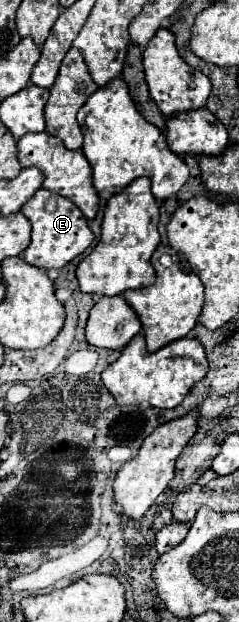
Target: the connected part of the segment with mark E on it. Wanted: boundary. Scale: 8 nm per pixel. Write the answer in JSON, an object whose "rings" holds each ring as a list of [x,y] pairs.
{"rings":[[[39,189],[31,197],[31,201],[27,201],[27,205],[23,205],[21,213],[31,221],[31,245],[25,249],[23,257],[33,267],[61,269],[71,259],[81,255],[95,239],[83,213],[69,199],[65,199],[57,193],[51,193],[47,189]]]}

